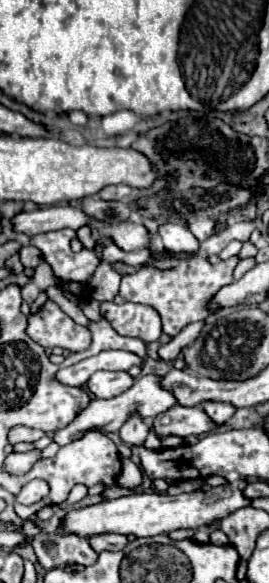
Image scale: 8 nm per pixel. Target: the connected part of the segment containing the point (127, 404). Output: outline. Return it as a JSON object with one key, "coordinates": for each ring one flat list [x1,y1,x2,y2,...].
{"coordinates":[[139,376,135,380,135,384,127,392,123,392,121,396,117,396,117,398,111,398,111,400,97,400,97,398,93,398,89,402,89,406,85,406,81,410,81,414,77,414,77,418,71,424,67,424,65,428,55,430,53,442,57,442,59,446,65,446,65,444,71,444,71,442,83,438,89,430,97,430,97,432,103,432,103,434,107,434,107,432,119,432,121,426,129,420,129,416,133,416,133,412,139,414,143,420,155,418,157,414,161,414,167,408,171,408,171,406,177,404,174,396,171,396,167,390,159,388,159,380,161,378,157,378,157,376]]}

